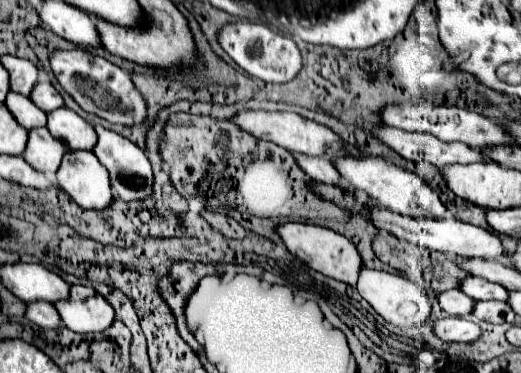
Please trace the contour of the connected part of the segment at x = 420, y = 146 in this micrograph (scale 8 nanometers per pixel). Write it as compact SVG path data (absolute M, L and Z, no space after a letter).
M375 127L375 137L395 149L401 157L409 161L427 161L439 169L449 165L467 163L491 163L481 149L473 149L465 143L445 143L429 133L409 133L395 127Z

